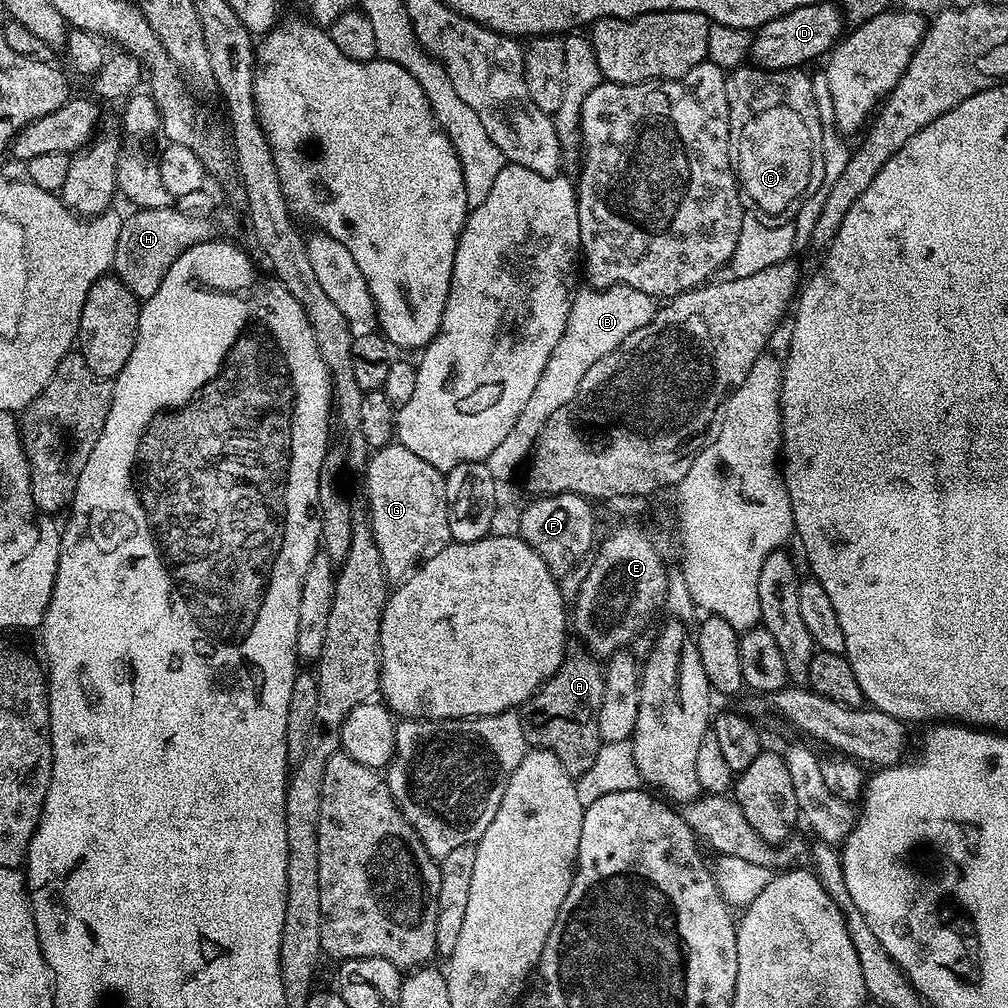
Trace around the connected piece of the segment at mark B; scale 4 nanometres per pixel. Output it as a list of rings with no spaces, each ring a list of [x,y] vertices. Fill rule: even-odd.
[[[615,284],[609,288],[593,288],[584,286],[573,295],[570,306],[570,318],[566,322],[564,336],[558,338],[558,346],[554,346],[554,354],[550,354],[550,362],[546,362],[546,370],[542,370],[542,378],[538,378],[538,386],[534,386],[534,394],[530,394],[530,402],[518,414],[518,422],[510,434],[506,434],[503,444],[504,448],[497,446],[494,454],[490,454],[486,461],[492,477],[508,476],[508,472],[521,471],[522,466],[516,462],[516,452],[525,452],[531,457],[532,449],[528,444],[536,445],[532,438],[532,432],[540,431],[542,426],[550,418],[548,412],[552,411],[552,396],[568,396],[571,400],[574,394],[578,394],[578,386],[582,382],[580,372],[586,374],[584,364],[594,366],[592,360],[598,362],[598,358],[606,358],[634,330],[642,330],[646,322],[650,322],[656,316],[658,304],[653,297],[642,294],[642,290],[634,290],[634,286]],[[584,288],[584,289],[583,289]]]

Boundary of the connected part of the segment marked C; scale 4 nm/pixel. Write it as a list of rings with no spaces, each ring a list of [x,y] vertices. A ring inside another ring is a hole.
[[[739,66],[727,73],[726,94],[730,110],[730,158],[743,203],[749,213],[769,222],[792,222],[808,196],[825,187],[824,124],[816,105],[816,92],[807,71],[800,68]]]

